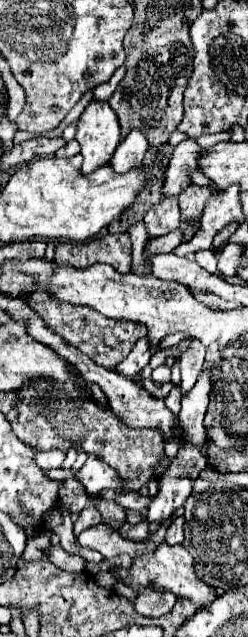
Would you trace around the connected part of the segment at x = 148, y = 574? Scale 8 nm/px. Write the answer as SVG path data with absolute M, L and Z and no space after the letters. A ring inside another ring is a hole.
M162 542L152 554L144 554L144 556L132 558L130 570L128 568L122 568L122 566L114 566L114 570L120 574L122 584L130 586L136 592L154 584L156 588L168 588L168 590L172 590L180 598L190 598L198 608L212 604L214 598L216 598L214 596L214 588L212 586L206 586L202 580L196 578L192 556L180 544L178 546L168 546L166 542Z

